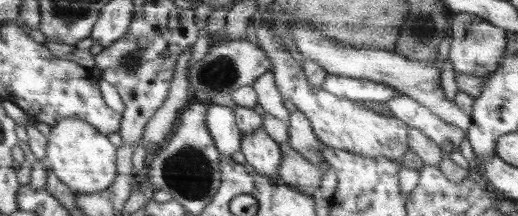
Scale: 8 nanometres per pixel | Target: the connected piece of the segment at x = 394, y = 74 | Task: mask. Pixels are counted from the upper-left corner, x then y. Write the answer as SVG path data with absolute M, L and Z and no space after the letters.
M288 20L289 29L294 38L294 46L297 51L306 59L312 59L327 72L340 76L354 77L356 79L367 79L376 83L383 83L394 87L396 91L400 91L404 96L411 97L428 107L428 111L432 111L434 115L438 115L440 120L452 126L458 127L467 135L469 128L472 126L473 119L456 104L455 101L448 100L444 94L442 86L440 86L441 73L436 65L429 65L422 61L411 61L395 51L388 51L377 48L356 48L339 43L331 38L322 37L316 31L304 29L306 25L295 23L294 20Z

